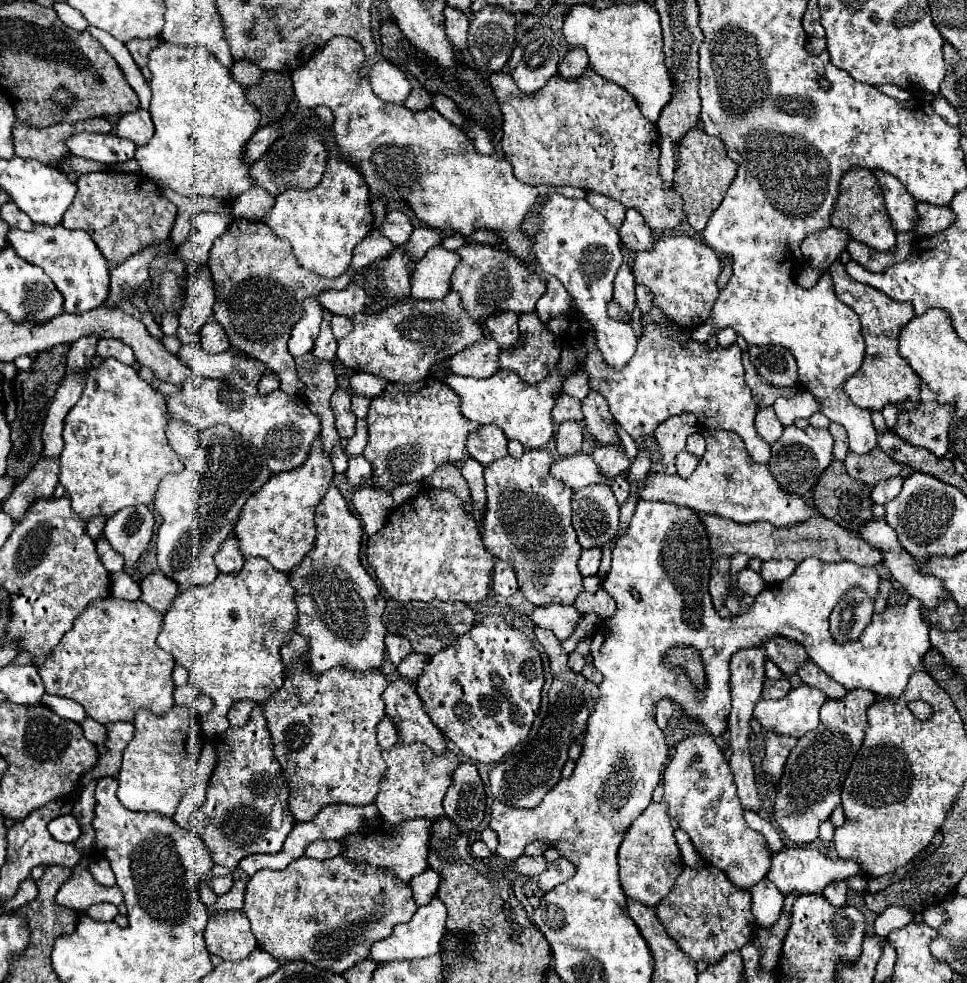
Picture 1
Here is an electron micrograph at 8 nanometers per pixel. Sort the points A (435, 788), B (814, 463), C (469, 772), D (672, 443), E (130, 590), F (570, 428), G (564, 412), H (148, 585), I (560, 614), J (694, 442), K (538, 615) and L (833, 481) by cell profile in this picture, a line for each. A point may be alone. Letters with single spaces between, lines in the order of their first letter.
A
B
C
D
E
F
G
H
I K
J
L

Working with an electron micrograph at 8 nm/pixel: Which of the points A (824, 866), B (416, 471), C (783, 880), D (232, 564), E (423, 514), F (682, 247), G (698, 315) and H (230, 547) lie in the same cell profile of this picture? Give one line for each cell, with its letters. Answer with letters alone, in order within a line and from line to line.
A C
B
D H
E
F G

